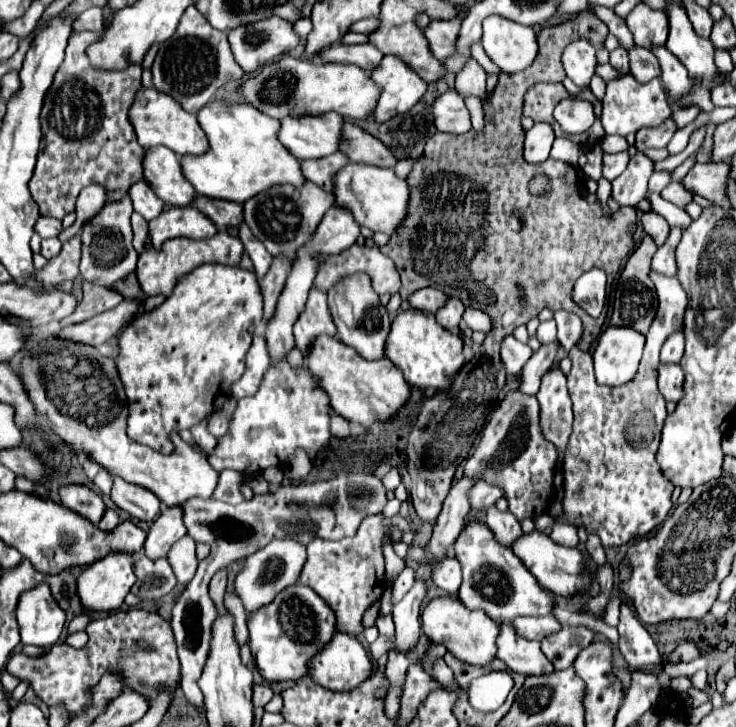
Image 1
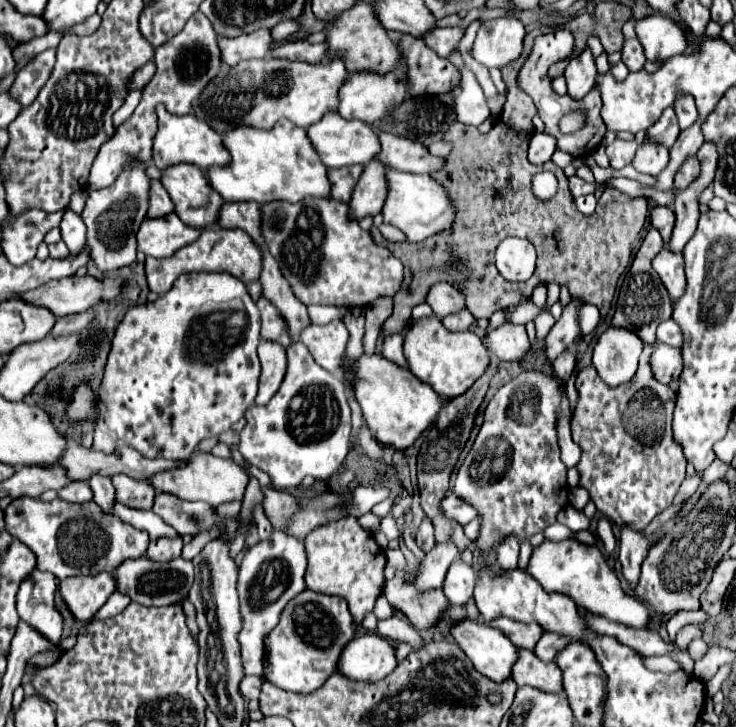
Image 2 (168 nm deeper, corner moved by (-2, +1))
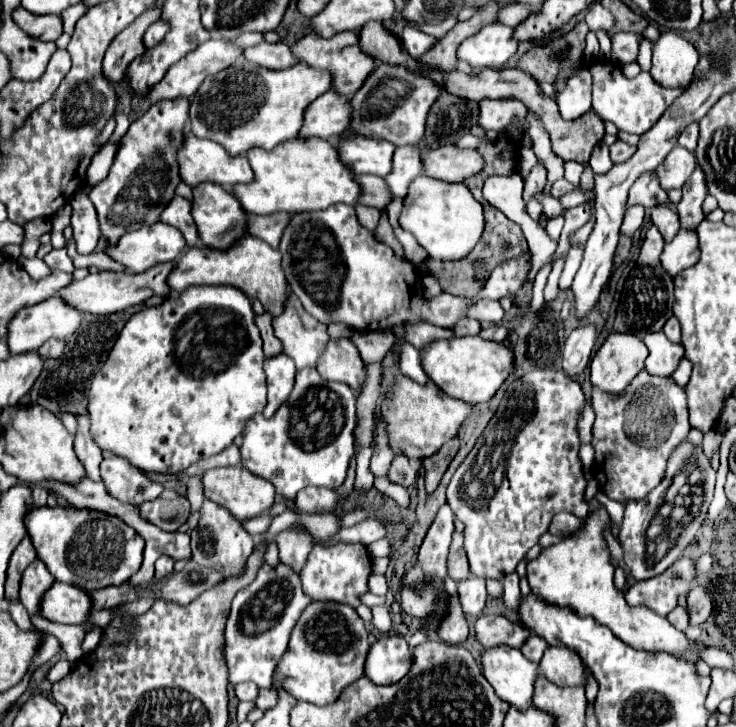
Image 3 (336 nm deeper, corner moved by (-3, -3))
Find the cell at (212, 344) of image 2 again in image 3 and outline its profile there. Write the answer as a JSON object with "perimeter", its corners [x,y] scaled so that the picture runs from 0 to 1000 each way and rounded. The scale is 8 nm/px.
{"perimeter":[[[261,393],[261,396],[253,396],[247,404],[231,407],[217,421],[196,424],[196,426],[185,429],[171,443],[171,448],[166,451],[163,468],[158,468],[141,506],[136,506],[136,512],[128,517],[128,525],[125,525],[125,534],[122,534],[120,567],[122,567],[122,583],[125,583],[122,586],[125,602],[130,605],[130,611],[139,619],[147,619],[147,622],[155,622],[158,627],[171,630],[188,646],[245,649],[245,646],[255,644],[261,635],[269,635],[274,630],[291,627],[293,622],[302,622],[329,594],[332,578],[345,572],[345,569],[353,569],[359,564],[359,556],[361,556],[361,514],[359,514],[356,498],[359,498],[356,465],[353,465],[351,448],[345,446],[345,426],[342,426],[340,413],[329,402],[323,402],[321,396],[313,396],[313,393],[299,393],[299,396],[296,393],[293,396],[288,396],[288,393]]]}

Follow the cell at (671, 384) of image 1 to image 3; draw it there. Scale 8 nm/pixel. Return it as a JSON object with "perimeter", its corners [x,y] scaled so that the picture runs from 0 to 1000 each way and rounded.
{"perimeter":[[[902,457],[880,459],[875,473],[883,484],[878,492],[878,509],[889,517],[913,517],[929,490],[929,479],[924,473],[913,473]]]}

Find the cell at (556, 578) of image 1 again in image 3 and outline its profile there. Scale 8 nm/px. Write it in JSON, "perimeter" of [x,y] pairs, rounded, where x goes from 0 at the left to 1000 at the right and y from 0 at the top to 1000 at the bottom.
{"perimeter":[[[815,696],[796,713],[796,726],[788,729],[783,740],[769,740],[761,748],[739,754],[731,768],[720,770],[717,801],[723,814],[747,831],[774,834],[788,847],[804,847],[813,858],[826,861],[834,875],[840,875],[859,891],[910,900],[940,894],[940,883],[929,875],[929,869],[921,869],[902,847],[894,847],[875,834],[856,834],[848,825],[848,817],[834,806],[834,779],[829,776],[829,757],[818,740],[818,726],[826,715],[829,713],[821,696]]]}

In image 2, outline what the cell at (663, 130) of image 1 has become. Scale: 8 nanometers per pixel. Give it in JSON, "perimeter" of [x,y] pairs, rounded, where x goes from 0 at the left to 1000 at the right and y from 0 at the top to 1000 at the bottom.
{"perimeter":[[[874,195],[863,212],[863,220],[860,220],[860,231],[865,237],[874,237],[874,239],[885,239],[885,242],[895,242],[895,237],[906,228],[906,204],[901,201],[893,201],[893,198],[882,198],[882,195]]]}

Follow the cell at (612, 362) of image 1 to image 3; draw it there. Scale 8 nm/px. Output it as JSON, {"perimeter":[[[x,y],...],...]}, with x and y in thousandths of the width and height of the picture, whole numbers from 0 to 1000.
{"perimeter":[[[832,457],[802,498],[802,525],[829,542],[842,542],[875,506],[880,481],[864,462]]]}

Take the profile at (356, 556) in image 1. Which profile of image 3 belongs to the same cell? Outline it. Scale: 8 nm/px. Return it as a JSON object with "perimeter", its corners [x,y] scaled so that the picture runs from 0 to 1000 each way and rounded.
{"perimeter":[[[457,746],[451,751],[429,748],[408,784],[410,809],[424,825],[454,825],[476,831],[478,836],[489,834],[489,820],[500,814],[500,792],[505,790],[505,768],[500,754],[489,746]]]}

